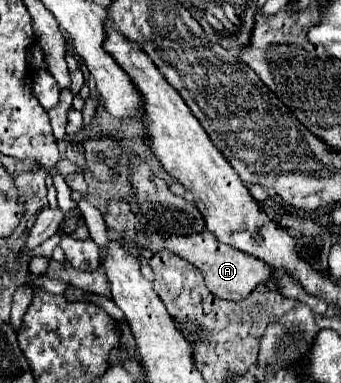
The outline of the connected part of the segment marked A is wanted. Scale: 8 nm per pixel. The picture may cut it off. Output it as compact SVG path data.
M204 231L204 233L200 233L200 235L178 235L178 237L174 235L174 237L170 237L168 241L164 241L158 233L154 233L152 237L144 237L144 235L140 233L138 239L136 239L136 243L138 243L138 249L128 247L128 251L134 253L136 257L142 255L142 249L152 249L152 251L164 251L164 249L166 249L166 251L176 253L176 255L180 255L182 259L194 263L194 265L202 271L208 289L210 289L214 295L224 297L224 299L242 299L242 297L248 297L250 291L252 291L254 287L258 287L260 283L268 285L270 267L268 267L264 261L260 261L260 259L256 259L256 257L250 257L250 255L246 255L246 253L242 253L242 251L230 247L230 245L220 243L220 241L218 241L212 233L208 233L208 231Z

